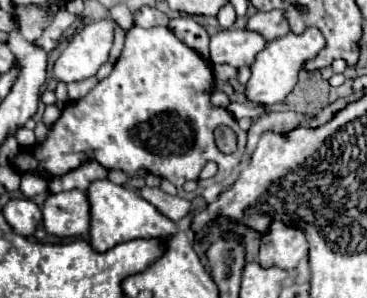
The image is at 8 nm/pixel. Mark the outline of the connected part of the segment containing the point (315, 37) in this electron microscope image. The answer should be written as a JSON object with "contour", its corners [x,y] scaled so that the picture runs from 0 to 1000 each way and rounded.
{"contour":[[[831,97],[831,111],[820,117],[782,111],[760,131],[744,131],[717,171],[700,178],[695,211],[684,218],[684,265],[668,285],[668,326],[689,346],[717,346],[717,352],[744,352],[771,339],[798,299],[809,245],[826,225],[826,205],[858,191],[869,164],[880,164],[880,117],[869,111],[869,97]]]}

